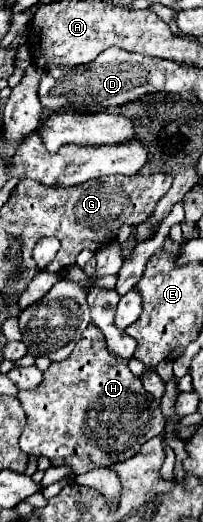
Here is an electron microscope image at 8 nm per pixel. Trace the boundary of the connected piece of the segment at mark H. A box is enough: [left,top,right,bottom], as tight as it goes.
[17,324,165,474]

